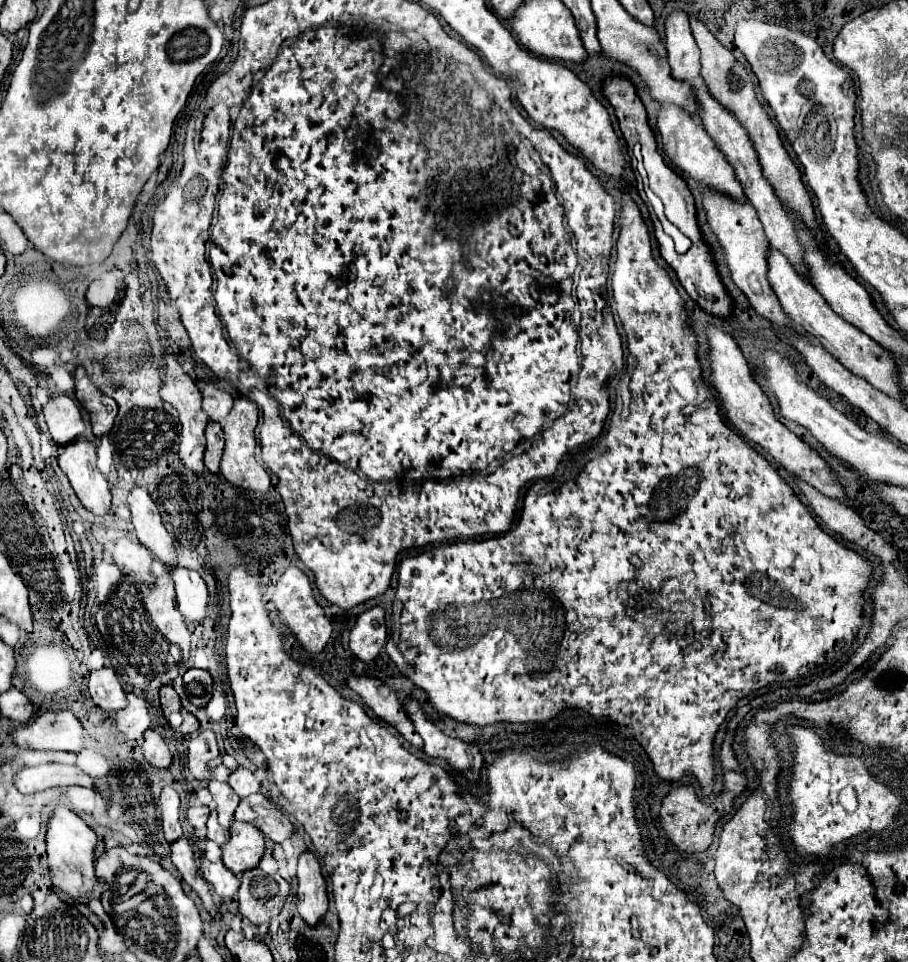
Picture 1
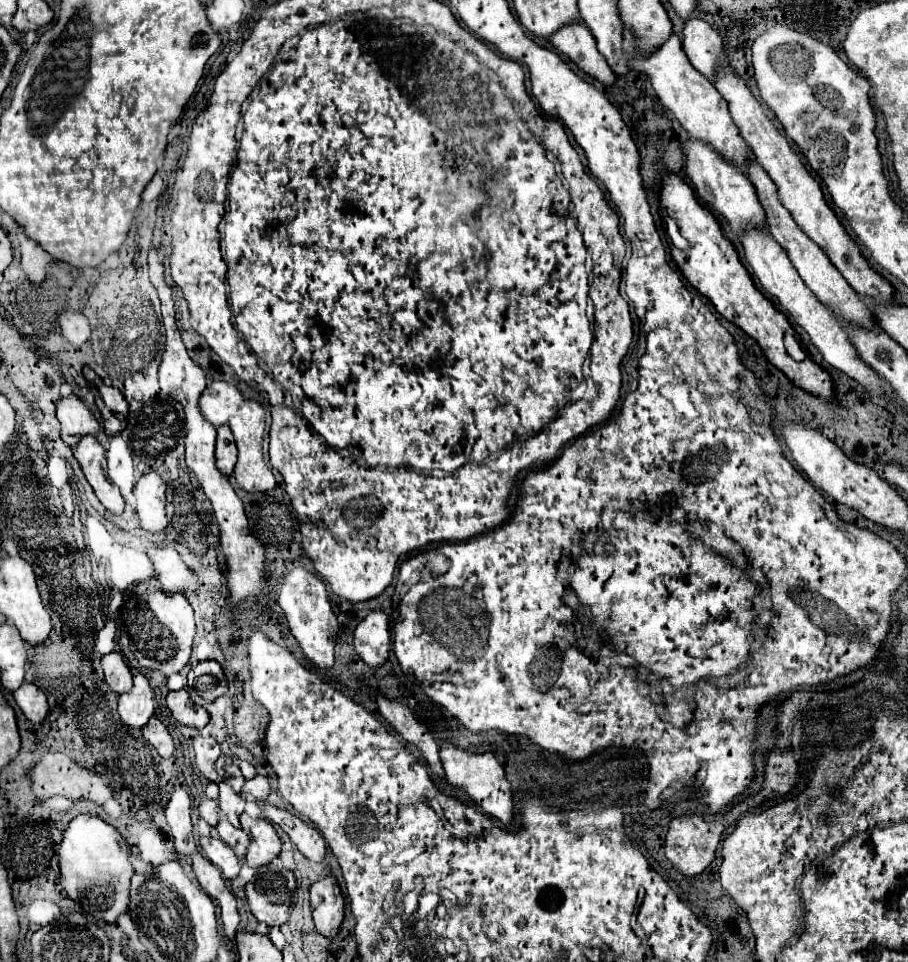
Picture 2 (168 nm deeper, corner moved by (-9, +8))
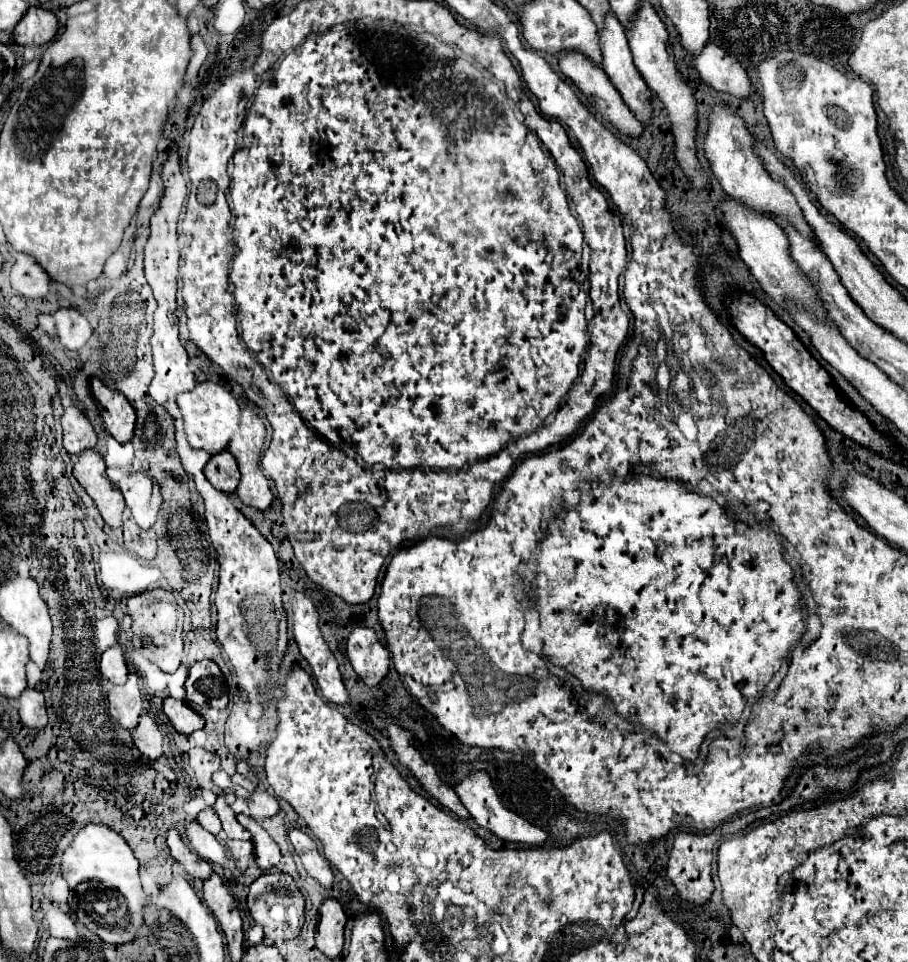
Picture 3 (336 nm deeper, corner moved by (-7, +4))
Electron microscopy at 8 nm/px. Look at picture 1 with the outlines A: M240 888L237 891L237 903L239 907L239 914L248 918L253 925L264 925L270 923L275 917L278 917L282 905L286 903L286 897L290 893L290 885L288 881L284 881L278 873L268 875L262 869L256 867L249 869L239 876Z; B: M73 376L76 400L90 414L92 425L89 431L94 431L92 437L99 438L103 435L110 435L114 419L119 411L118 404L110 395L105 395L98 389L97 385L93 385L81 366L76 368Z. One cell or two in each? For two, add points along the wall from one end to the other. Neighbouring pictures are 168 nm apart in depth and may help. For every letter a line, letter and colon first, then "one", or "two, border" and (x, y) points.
A: one
B: one

